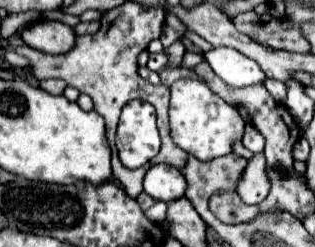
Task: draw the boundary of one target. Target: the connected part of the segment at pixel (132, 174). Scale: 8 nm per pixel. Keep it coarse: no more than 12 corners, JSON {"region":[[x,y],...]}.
{"region":[[111,157],[113,179],[119,181],[129,197],[143,191],[143,175],[151,165],[125,169],[117,157]]}

